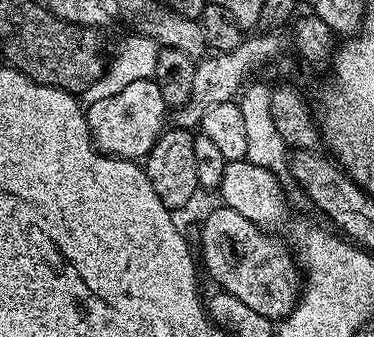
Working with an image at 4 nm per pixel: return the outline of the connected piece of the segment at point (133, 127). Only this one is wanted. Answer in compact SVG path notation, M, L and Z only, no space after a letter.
M156 80L134 81L126 89L114 93L114 97L102 97L102 101L87 104L86 114L92 142L97 151L104 155L114 155L118 159L143 160L165 130L164 114L169 114L170 106L162 97Z

